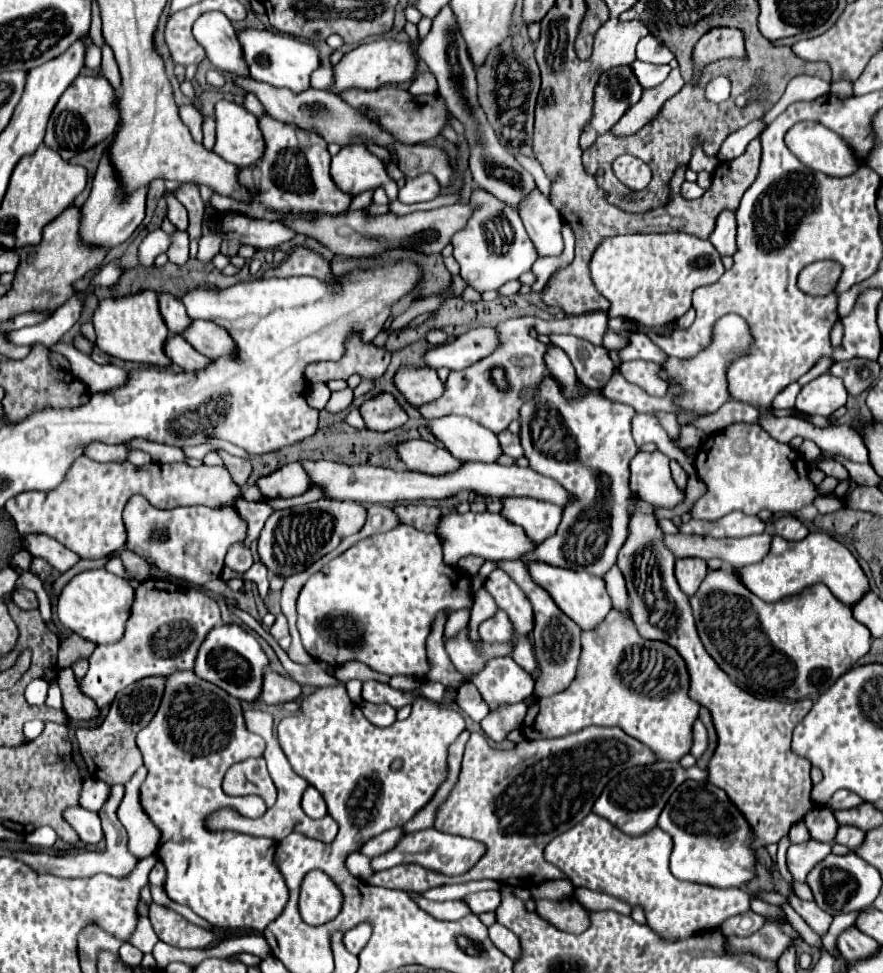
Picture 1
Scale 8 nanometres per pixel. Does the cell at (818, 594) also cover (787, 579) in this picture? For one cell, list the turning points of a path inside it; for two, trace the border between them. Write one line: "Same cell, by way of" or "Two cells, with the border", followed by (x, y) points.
Two cells, with the border (773, 603), (791, 595), (798, 595), (807, 587), (815, 585), (815, 583), (823, 583), (844, 604)

